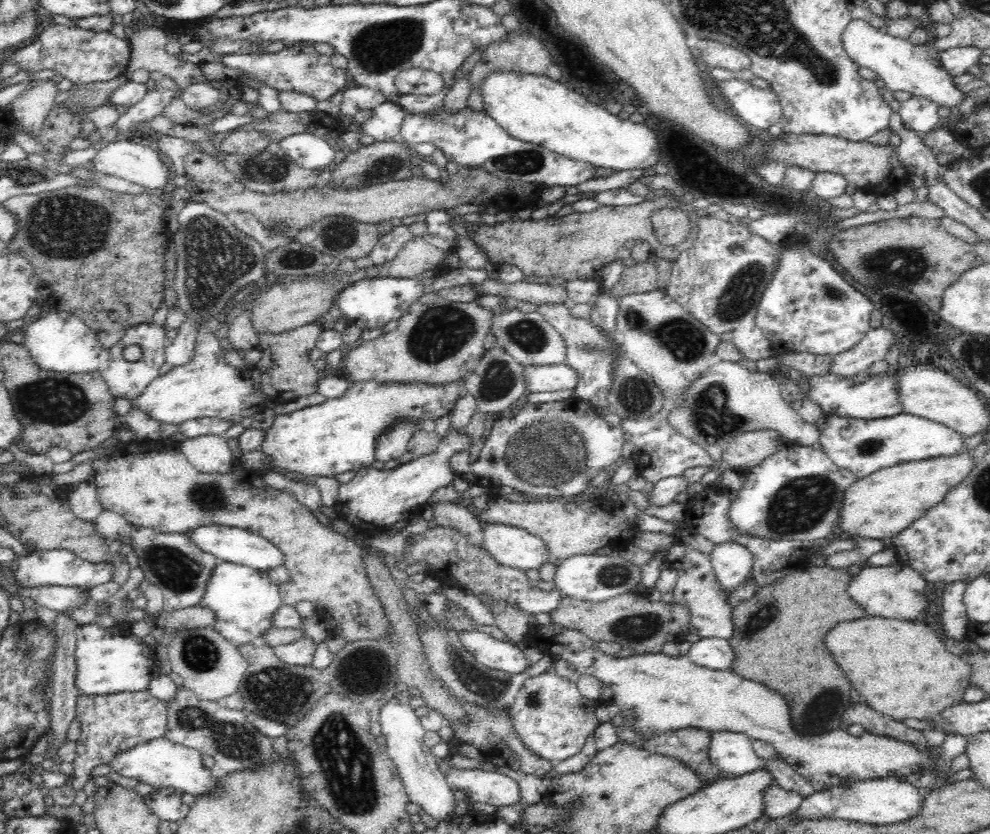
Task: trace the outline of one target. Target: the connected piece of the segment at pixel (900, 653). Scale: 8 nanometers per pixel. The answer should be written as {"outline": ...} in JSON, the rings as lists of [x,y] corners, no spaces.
{"outline":[[[870,616],[838,624],[836,628],[832,628],[832,632],[828,632],[824,642],[832,652],[835,662],[846,672],[846,678],[850,680],[852,688],[862,694],[862,700],[876,712],[888,715],[894,720],[934,718],[944,712],[944,708],[963,702],[964,691],[970,686],[972,665],[950,654],[940,635],[930,630],[927,622]]]}

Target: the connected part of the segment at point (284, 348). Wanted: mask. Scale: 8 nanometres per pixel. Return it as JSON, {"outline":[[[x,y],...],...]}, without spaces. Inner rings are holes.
{"outline":[[[315,322],[278,334],[257,334],[259,341],[256,348],[261,351],[261,359],[255,364],[261,376],[259,388],[272,403],[290,402],[296,400],[296,397],[317,392],[316,383],[320,378],[320,372],[314,367],[314,361],[310,360],[308,352],[316,346],[321,331],[322,328]]]}

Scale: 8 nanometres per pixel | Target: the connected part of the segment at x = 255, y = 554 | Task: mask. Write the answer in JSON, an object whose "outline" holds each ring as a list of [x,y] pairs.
{"outline":[[[209,525],[193,529],[188,536],[203,552],[216,556],[219,561],[240,564],[263,572],[270,572],[284,565],[285,555],[272,542],[242,528]]]}

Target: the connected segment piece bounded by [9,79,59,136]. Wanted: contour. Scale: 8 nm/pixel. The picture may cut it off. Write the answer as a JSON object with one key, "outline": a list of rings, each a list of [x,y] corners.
{"outline":[[[56,79],[33,81],[10,104],[12,115],[28,134],[36,136],[46,116],[56,106],[54,100],[59,93],[57,84]]]}

